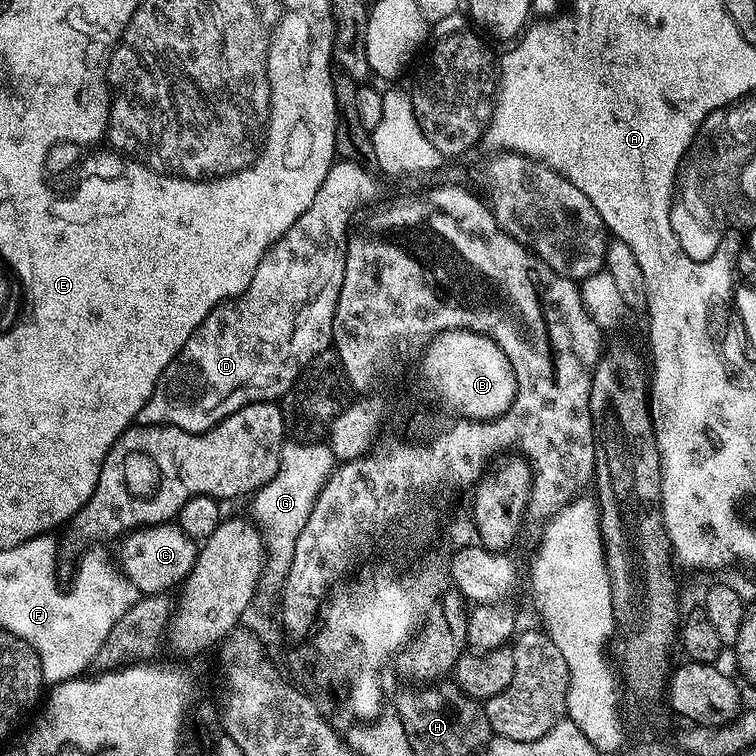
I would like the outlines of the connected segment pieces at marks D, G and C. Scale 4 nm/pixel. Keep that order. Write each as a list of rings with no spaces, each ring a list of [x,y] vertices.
[[[337,159],[333,163],[332,169],[328,171],[326,178],[322,182],[322,186],[318,186],[318,194],[314,194],[314,202],[310,202],[306,214],[299,216],[294,222],[294,226],[290,226],[290,230],[286,230],[284,237],[277,244],[272,245],[272,249],[262,258],[262,262],[258,262],[258,270],[254,270],[254,278],[250,282],[248,289],[241,296],[237,296],[236,299],[226,300],[223,304],[218,305],[202,321],[198,326],[198,330],[194,330],[194,334],[190,334],[186,346],[176,355],[176,360],[170,362],[170,366],[166,366],[166,370],[158,378],[158,386],[154,386],[154,394],[150,394],[150,402],[146,402],[146,406],[142,406],[142,410],[136,415],[137,425],[169,424],[187,432],[207,432],[211,428],[215,428],[216,425],[221,424],[230,414],[263,400],[269,402],[279,401],[281,399],[279,396],[283,392],[290,391],[294,386],[297,387],[299,381],[298,370],[303,368],[304,364],[312,364],[316,360],[314,359],[315,356],[324,347],[327,349],[331,345],[334,310],[338,306],[338,294],[342,290],[342,278],[344,277],[344,267],[346,266],[346,237],[350,232],[348,223],[351,222],[352,215],[359,210],[360,204],[369,203],[368,205],[371,205],[373,203],[371,200],[376,196],[376,179],[377,177],[373,173],[362,170],[360,166],[354,166],[354,162]]]
[[[288,440],[280,451],[278,474],[268,484],[257,489],[253,497],[256,504],[255,519],[263,524],[266,542],[272,557],[289,560],[293,556],[294,542],[298,540],[306,518],[325,481],[336,465],[336,459],[327,443],[314,440]]]
[[[176,522],[135,529],[127,533],[119,544],[119,571],[141,594],[164,594],[175,584],[176,587],[183,585],[192,572],[198,551],[197,541],[191,540]]]

